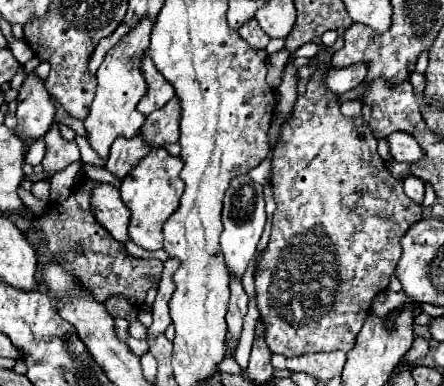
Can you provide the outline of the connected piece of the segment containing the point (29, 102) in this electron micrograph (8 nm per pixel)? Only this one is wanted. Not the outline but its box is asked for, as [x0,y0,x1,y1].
[16,74,54,138]

